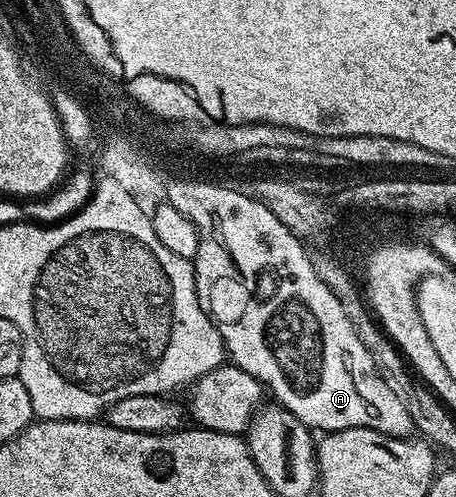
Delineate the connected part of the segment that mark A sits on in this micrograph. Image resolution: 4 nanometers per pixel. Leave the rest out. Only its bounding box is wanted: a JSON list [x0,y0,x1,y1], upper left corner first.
[166,178,412,437]

